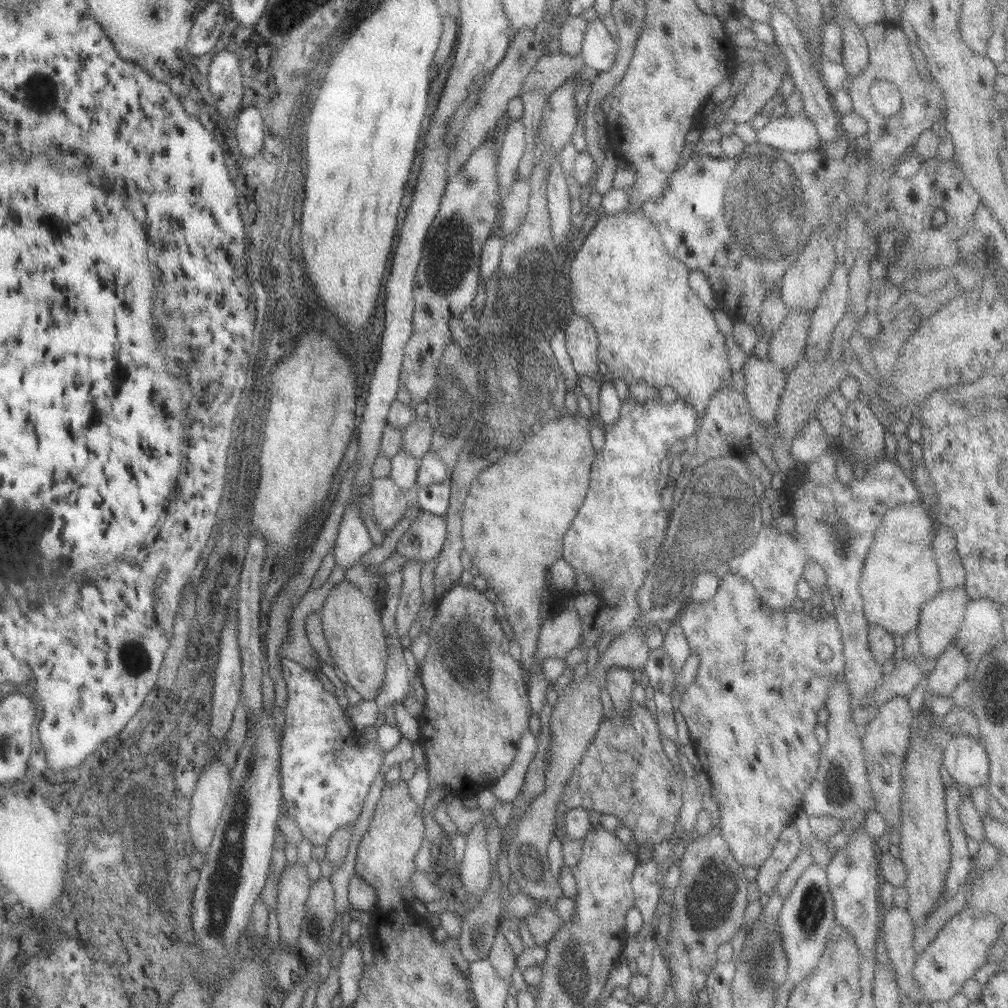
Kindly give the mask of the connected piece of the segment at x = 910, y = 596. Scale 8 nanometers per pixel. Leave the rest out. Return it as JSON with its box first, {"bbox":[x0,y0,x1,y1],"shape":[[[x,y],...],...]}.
{"bbox":[858,500,940,637],"shape":[[[919,500],[883,512],[863,558],[858,582],[862,612],[868,625],[879,626],[890,635],[902,637],[916,630],[921,606],[940,592],[939,573],[932,551],[935,527],[925,505]]]}

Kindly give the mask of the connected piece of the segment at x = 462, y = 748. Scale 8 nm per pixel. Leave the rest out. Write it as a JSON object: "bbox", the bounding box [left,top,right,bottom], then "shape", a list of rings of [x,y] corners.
{"bbox":[417,582,532,800],"shape":[[[459,582],[453,583],[453,585],[439,597],[439,600],[434,601],[428,613],[426,625],[428,626],[426,627],[426,632],[429,638],[429,656],[427,656],[427,660],[433,658],[431,668],[427,666],[427,672],[433,672],[433,674],[418,674],[426,696],[423,702],[423,712],[420,717],[421,721],[418,722],[417,726],[417,742],[426,762],[424,768],[428,775],[429,790],[433,790],[435,787],[439,786],[439,788],[445,789],[446,792],[457,794],[462,800],[463,798],[469,798],[469,795],[474,795],[481,789],[489,788],[490,785],[500,779],[507,767],[511,765],[511,761],[515,758],[519,737],[521,737],[525,729],[528,728],[527,722],[532,715],[527,698],[527,687],[523,684],[525,671],[521,668],[520,664],[509,655],[509,652],[507,652],[508,638],[502,632],[500,622],[495,619],[492,602],[487,600],[483,593],[475,589],[471,584],[461,585]]]}

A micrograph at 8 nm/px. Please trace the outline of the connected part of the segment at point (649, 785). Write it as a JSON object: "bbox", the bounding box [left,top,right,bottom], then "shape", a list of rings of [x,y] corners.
{"bbox":[553,682,681,850],"shape":[[[644,682],[635,683],[632,688],[627,717],[614,716],[610,721],[606,721],[604,718],[599,721],[593,738],[589,740],[587,748],[583,750],[579,762],[573,766],[573,773],[564,784],[565,788],[561,792],[559,802],[555,804],[553,834],[559,839],[559,842],[566,838],[565,828],[563,828],[563,811],[567,811],[567,809],[593,810],[593,812],[615,816],[622,826],[631,830],[632,841],[648,850],[660,843],[661,840],[668,840],[669,835],[674,831],[678,809],[681,806],[680,783],[671,762],[663,753],[656,722],[645,708],[645,700]]]}

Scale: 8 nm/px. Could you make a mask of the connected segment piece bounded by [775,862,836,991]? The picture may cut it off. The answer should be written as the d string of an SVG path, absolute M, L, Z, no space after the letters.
M811 862L811 865L797 877L793 889L782 900L780 911L776 916L775 930L786 953L788 973L786 986L789 991L798 986L816 966L829 929L836 924L831 900L825 871L814 862Z

